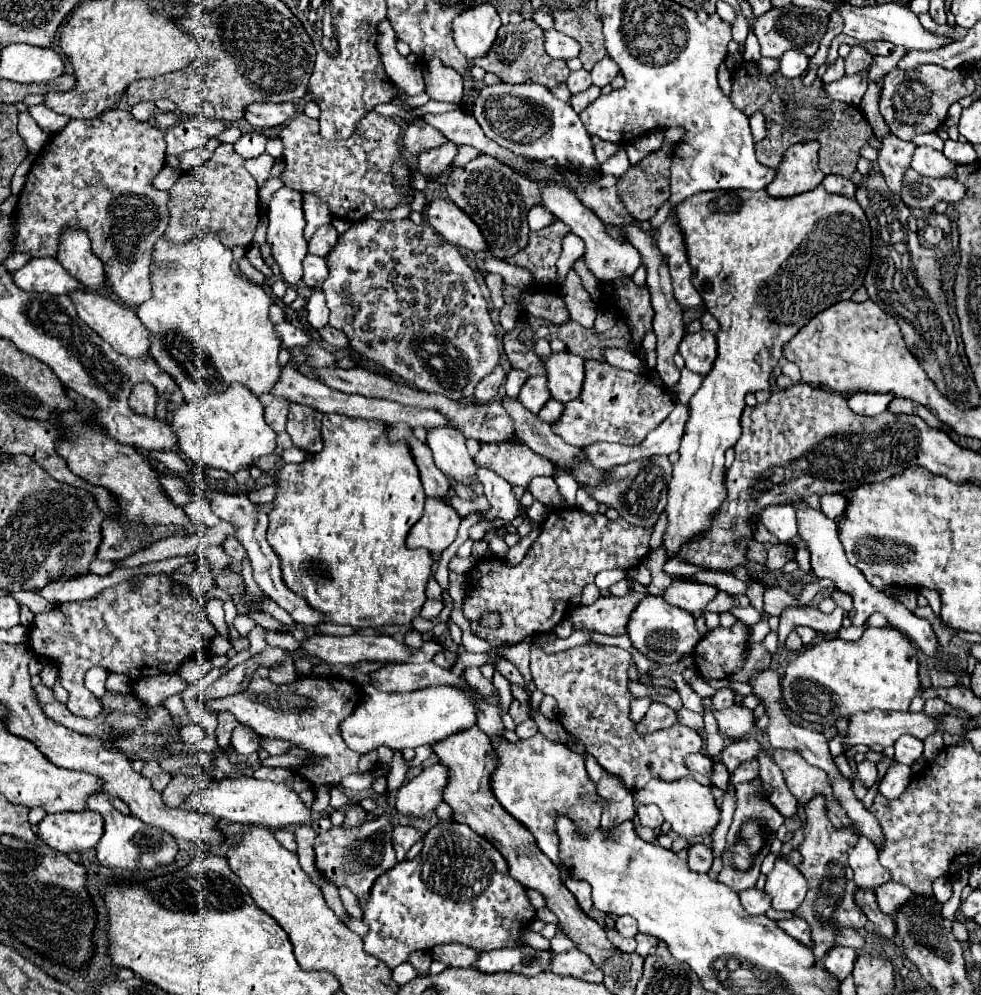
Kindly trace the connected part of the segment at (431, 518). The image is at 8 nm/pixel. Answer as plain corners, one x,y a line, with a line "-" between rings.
425,500
425,512
407,536
407,548
427,548
431,554
441,554
457,536
461,524
459,514
443,500

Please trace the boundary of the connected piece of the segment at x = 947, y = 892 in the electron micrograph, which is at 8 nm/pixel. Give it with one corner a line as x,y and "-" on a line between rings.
938,878
933,882
933,894
940,903
947,902
952,894
952,885
947,878

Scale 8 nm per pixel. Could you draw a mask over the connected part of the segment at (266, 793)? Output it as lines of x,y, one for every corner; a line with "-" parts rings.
249,776
239,778
221,778
213,780
205,788
191,792
185,798
185,804
195,810
209,814
217,820
239,822
239,824
255,824
255,826
269,826
269,828
283,828
291,824
303,824
311,820
311,810
301,802
301,798
291,792
285,784
275,784
267,780
257,780

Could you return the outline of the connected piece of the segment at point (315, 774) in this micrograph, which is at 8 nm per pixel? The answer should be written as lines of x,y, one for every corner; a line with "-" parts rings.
257,672
251,676
247,688
239,694
233,696
225,696
225,698
217,698
211,700
207,706
211,712
219,714
219,712
231,712
239,724
249,726
255,734
259,734
261,738
279,738
279,740
289,740
293,744
297,744
299,748
311,750
315,754
315,764
313,766
303,766
299,770
299,774
309,780
315,786
323,786
323,784
339,784
343,776
353,774
353,772
367,772
373,766
377,766
377,752
369,752
369,754
357,754
351,752
345,744
343,738
339,734
339,722
345,720
347,716
351,716
351,712
355,710
357,702
361,700
363,690
355,688
355,684
339,680
339,678
321,678
321,676
305,676
305,678
297,678
291,684
273,684
269,678
261,678

